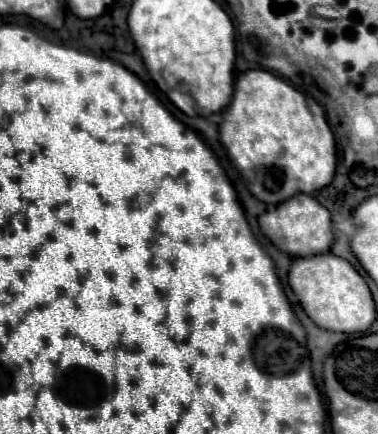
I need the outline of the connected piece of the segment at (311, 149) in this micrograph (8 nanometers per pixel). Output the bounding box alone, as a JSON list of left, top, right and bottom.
[220,70,337,204]

